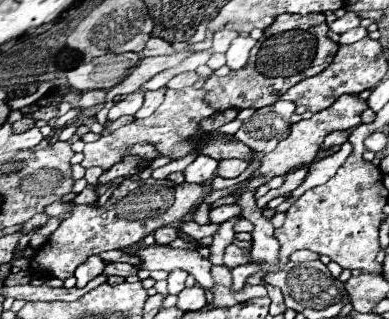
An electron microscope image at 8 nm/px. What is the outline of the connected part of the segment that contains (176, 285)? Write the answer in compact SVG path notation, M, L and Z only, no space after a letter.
M173 270L167 278L169 282L169 294L179 294L185 288L185 280L187 280L187 272L183 270Z

